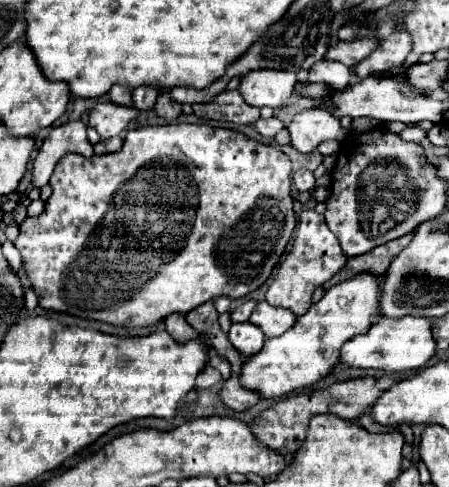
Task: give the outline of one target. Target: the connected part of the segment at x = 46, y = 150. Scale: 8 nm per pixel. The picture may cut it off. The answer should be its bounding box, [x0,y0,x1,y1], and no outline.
[30,120,92,188]

